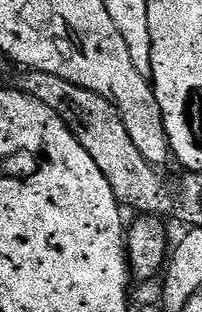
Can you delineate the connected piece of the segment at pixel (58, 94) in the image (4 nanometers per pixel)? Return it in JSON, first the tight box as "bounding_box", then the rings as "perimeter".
{"bounding_box":[17,70,162,214],"perimeter":[[[22,70],[19,73],[17,91],[27,92],[32,98],[44,102],[48,110],[55,112],[66,123],[76,142],[80,142],[80,146],[88,150],[88,155],[92,157],[92,162],[96,162],[100,174],[108,178],[108,186],[112,186],[112,194],[118,199],[119,205],[126,207],[127,204],[128,207],[135,208],[138,214],[158,214],[162,208],[161,202],[158,201],[158,195],[162,192],[162,180],[158,177],[159,169],[148,163],[140,154],[140,150],[136,150],[136,146],[132,146],[132,138],[128,138],[124,130],[124,122],[120,118],[118,108],[112,106],[112,102],[100,98],[100,94],[92,94],[92,90],[84,90],[84,86],[72,86],[72,82],[64,82],[64,78],[56,78],[56,74],[44,74],[33,70]]]}

